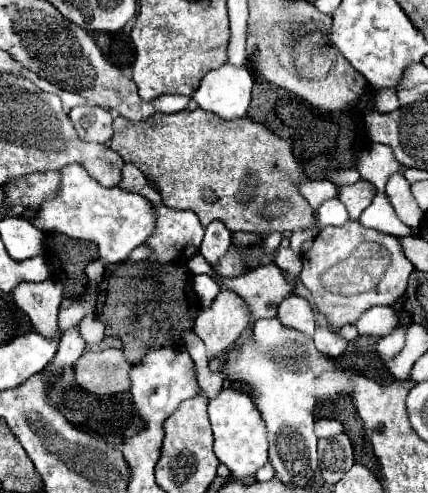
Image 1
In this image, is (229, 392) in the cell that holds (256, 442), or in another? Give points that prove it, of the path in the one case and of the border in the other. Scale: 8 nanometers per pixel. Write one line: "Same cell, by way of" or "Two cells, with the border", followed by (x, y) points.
Same cell, by way of (235, 419)

